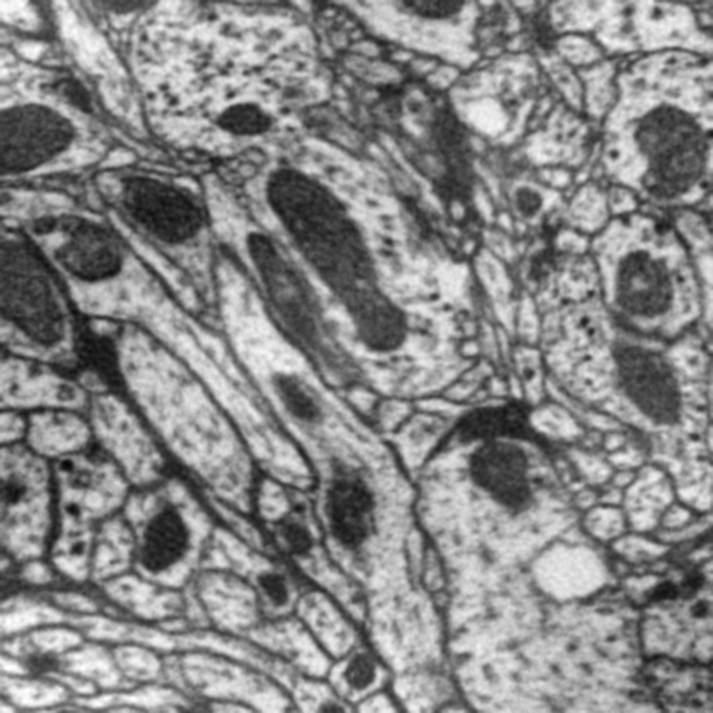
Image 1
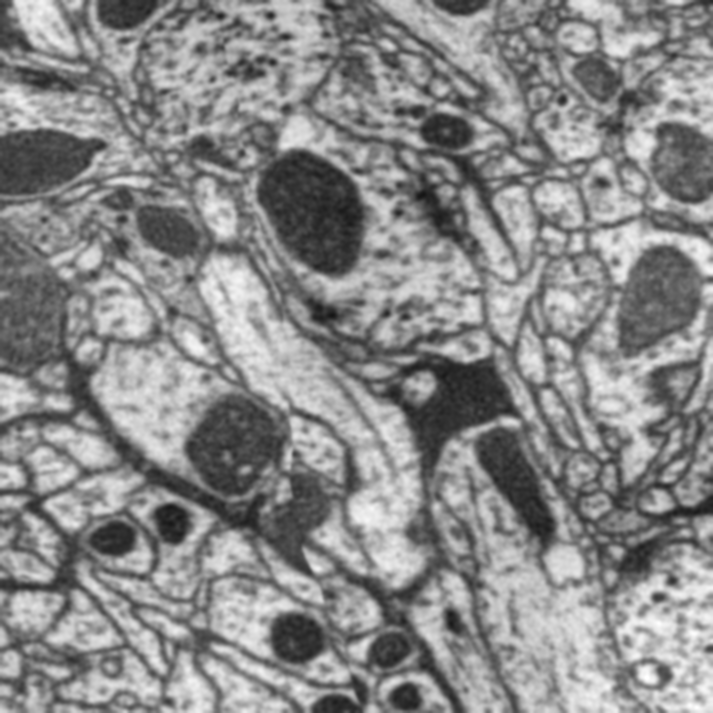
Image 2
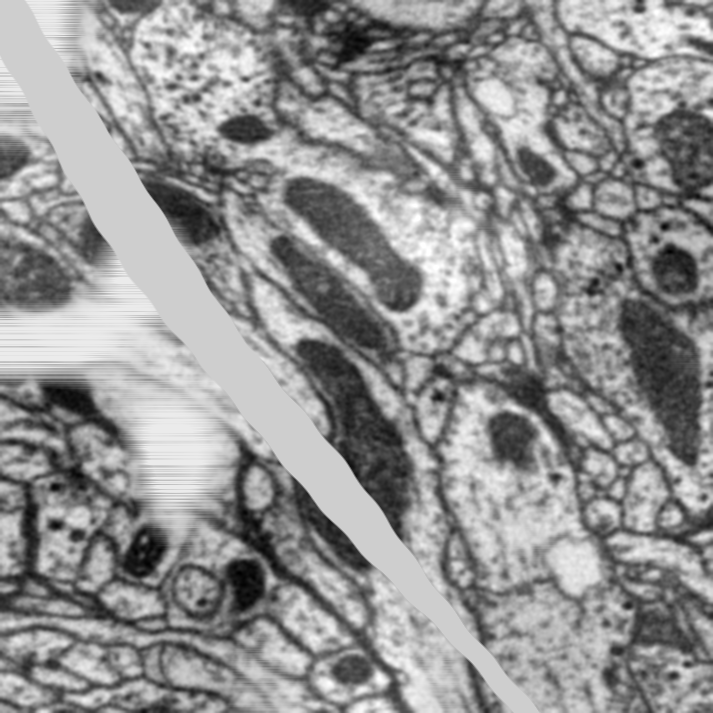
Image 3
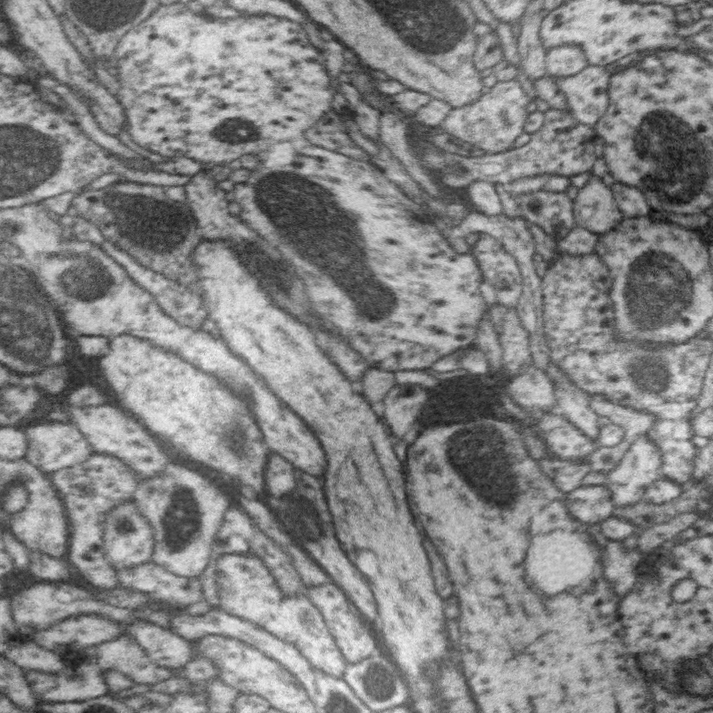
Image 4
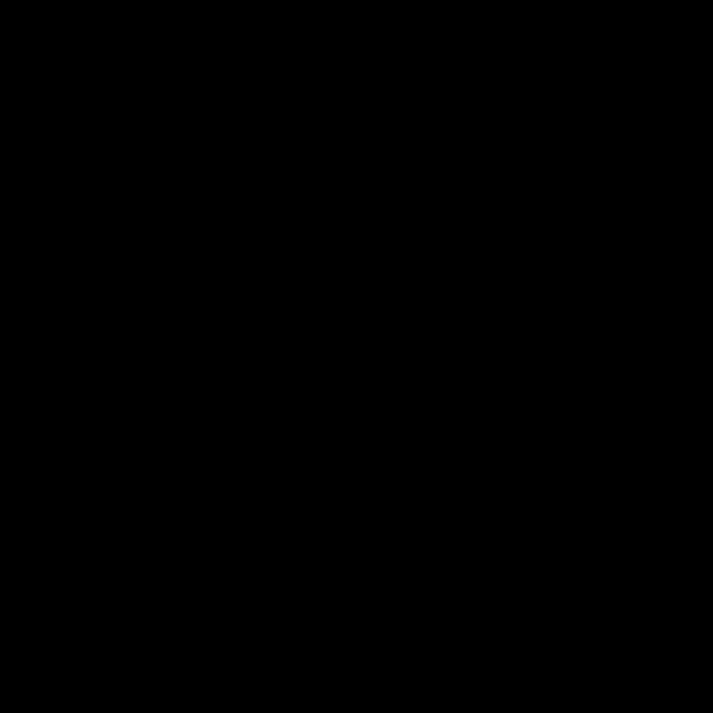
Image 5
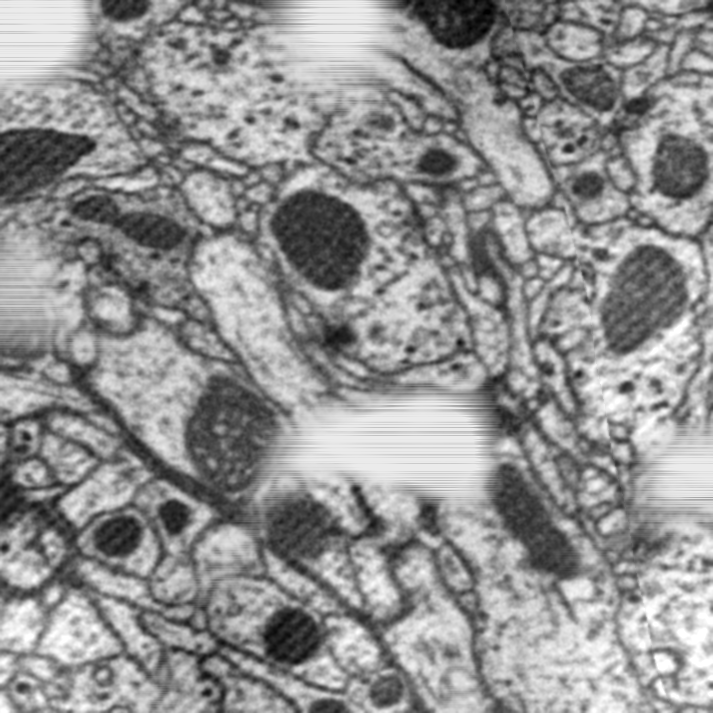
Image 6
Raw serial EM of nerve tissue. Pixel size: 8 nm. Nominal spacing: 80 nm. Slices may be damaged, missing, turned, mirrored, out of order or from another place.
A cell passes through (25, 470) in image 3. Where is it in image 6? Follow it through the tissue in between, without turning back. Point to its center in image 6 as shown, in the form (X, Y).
(71, 463)

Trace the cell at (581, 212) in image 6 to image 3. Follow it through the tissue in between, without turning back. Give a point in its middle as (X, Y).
(614, 199)

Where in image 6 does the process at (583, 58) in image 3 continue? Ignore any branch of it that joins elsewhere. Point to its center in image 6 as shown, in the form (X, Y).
(575, 41)

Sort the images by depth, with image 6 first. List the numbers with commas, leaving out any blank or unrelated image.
6, 2, 4, 1, 3

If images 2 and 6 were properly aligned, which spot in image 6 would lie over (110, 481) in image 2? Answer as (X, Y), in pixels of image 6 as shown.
(120, 476)

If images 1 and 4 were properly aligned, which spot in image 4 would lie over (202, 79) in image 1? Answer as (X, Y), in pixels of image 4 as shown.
(195, 92)

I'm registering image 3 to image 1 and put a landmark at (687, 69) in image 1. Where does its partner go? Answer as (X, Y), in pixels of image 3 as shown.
(699, 77)

